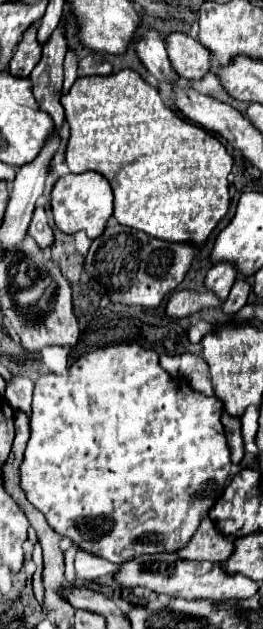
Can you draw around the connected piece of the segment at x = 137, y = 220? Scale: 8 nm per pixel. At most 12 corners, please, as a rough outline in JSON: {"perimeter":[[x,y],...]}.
{"perimeter":[[136,71],[62,95],[72,173],[120,225],[202,247],[234,159]]}

